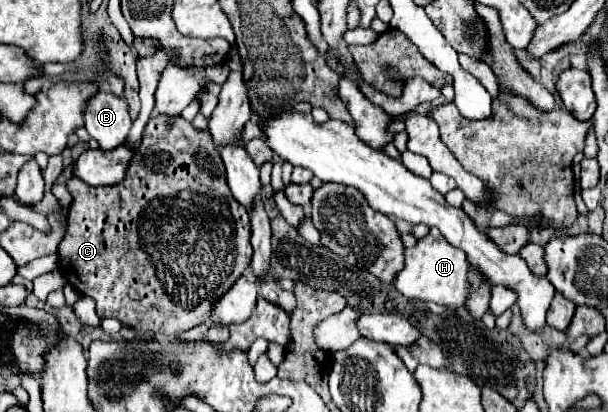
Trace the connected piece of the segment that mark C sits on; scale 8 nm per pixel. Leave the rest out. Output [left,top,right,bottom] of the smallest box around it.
[59,116,253,338]

